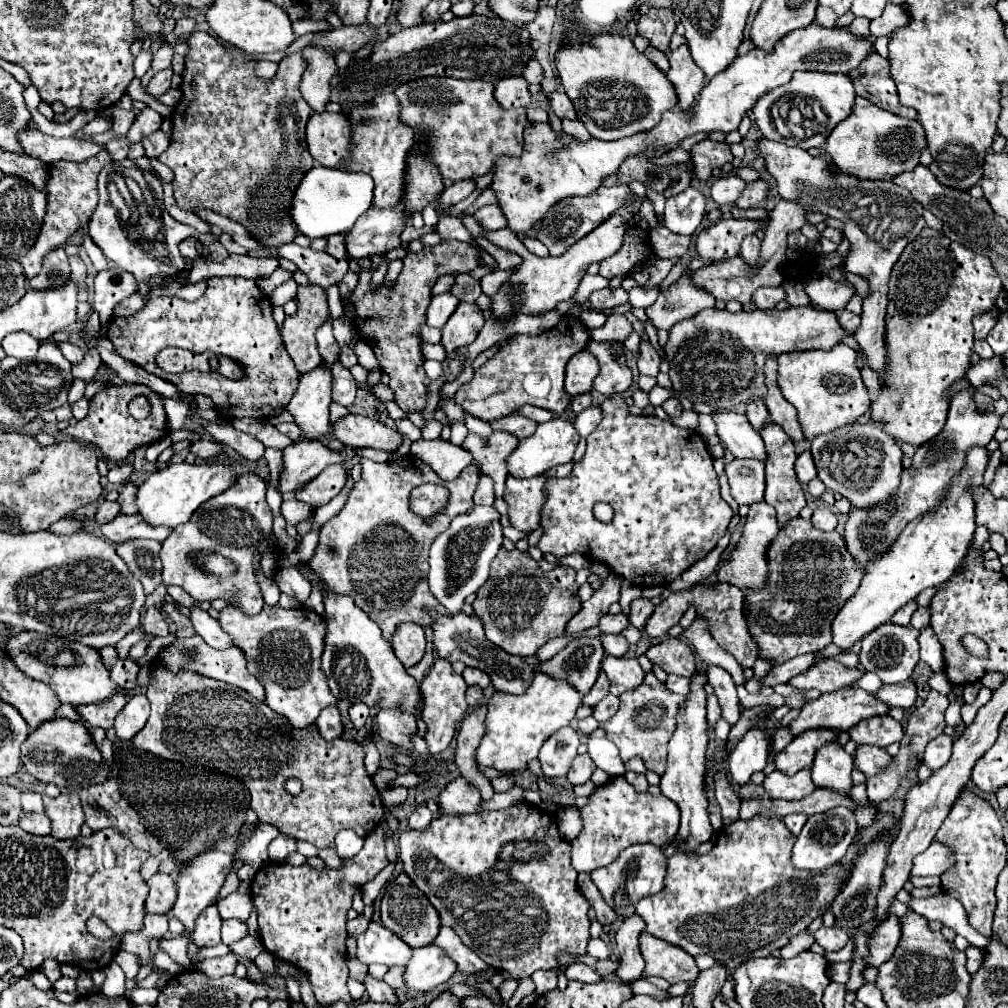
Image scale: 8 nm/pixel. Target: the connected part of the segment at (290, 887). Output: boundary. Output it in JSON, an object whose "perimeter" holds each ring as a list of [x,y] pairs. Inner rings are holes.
{"perimeter":[[[378,826],[370,836],[366,836],[364,848],[356,856],[342,860],[338,870],[322,868],[318,874],[318,870],[308,864],[286,866],[270,862],[258,870],[250,884],[264,948],[274,954],[274,958],[290,962],[306,972],[314,988],[314,996],[322,1006],[332,1006],[334,1002],[346,1002],[348,1006],[354,1004],[346,986],[346,912],[350,910],[352,898],[360,886],[370,882],[386,866],[384,832]]]}

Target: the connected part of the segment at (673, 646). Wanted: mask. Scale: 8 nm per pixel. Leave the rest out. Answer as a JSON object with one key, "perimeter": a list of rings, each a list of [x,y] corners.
{"perimeter":[[[668,638],[662,644],[650,646],[646,656],[650,658],[652,664],[660,666],[666,674],[690,678],[696,672],[694,654],[692,654],[690,646],[680,638]]]}

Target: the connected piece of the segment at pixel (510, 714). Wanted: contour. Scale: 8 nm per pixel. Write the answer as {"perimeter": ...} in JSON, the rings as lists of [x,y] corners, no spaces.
{"perimeter":[[[538,670],[534,672],[532,682],[524,694],[494,692],[488,698],[488,730],[478,746],[476,764],[494,768],[498,772],[524,770],[526,764],[538,756],[544,740],[574,720],[580,702],[580,692],[574,692],[574,688],[566,684],[566,680],[554,680],[552,676],[546,676]]]}

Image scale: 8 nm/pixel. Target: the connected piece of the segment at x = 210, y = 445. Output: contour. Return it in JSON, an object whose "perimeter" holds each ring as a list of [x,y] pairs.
{"perimeter":[[[200,438],[198,442],[192,442],[188,448],[190,448],[192,454],[196,454],[202,460],[208,460],[208,458],[212,458],[212,456],[222,452],[222,446],[212,442],[212,440],[208,440],[208,438]]]}

